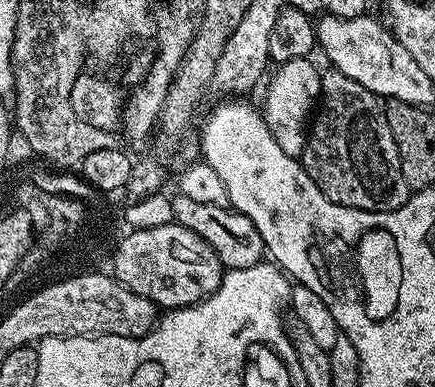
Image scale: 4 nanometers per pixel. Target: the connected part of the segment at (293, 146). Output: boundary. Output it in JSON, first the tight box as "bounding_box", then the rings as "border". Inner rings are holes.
{"bounding_box":[263,57,321,158],"border":[[[300,57],[294,61],[283,61],[276,66],[277,74],[269,81],[269,90],[265,93],[265,109],[263,116],[271,135],[275,137],[275,143],[287,153],[295,158],[300,158],[305,150],[305,139],[307,136],[307,122],[314,112],[321,95],[321,73],[312,65],[312,60]]]}

